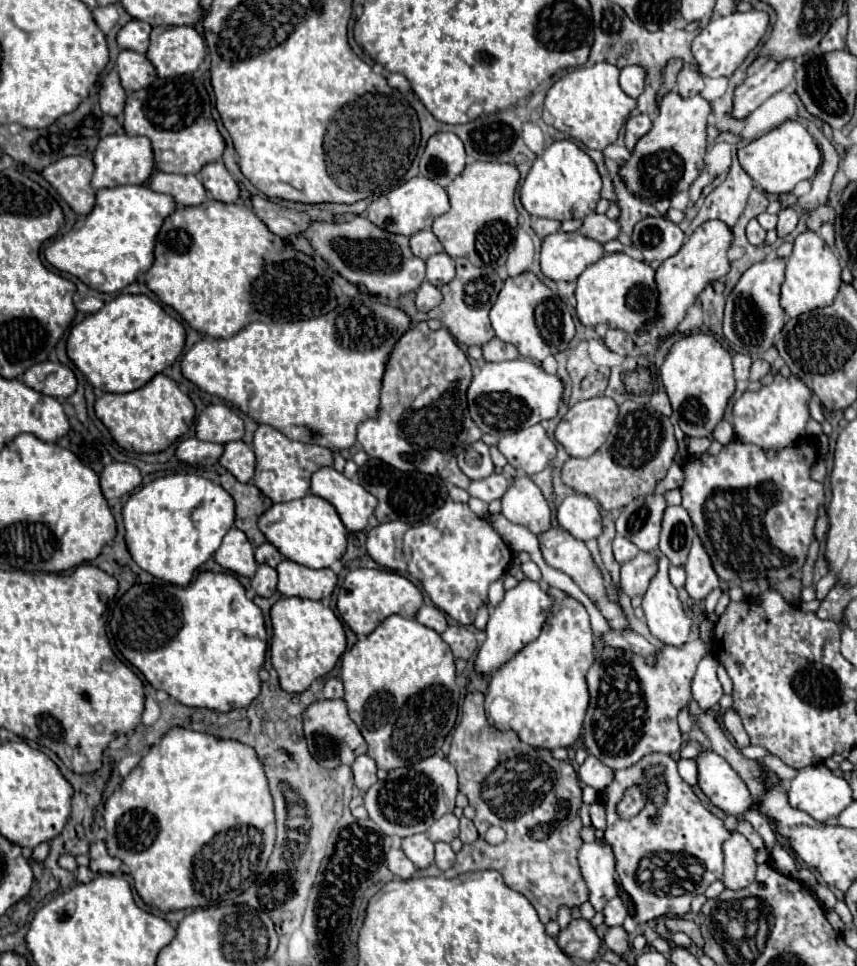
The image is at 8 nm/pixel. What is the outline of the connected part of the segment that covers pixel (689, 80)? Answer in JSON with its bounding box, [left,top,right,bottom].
[677,68,703,98]

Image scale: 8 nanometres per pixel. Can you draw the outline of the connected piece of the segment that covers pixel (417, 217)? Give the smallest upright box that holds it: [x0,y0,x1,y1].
[367,176,449,236]

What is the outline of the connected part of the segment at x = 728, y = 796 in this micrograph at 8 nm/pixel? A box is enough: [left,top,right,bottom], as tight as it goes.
[695,748,753,814]

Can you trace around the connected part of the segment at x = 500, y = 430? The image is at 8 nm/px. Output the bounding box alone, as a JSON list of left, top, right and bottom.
[467,358,563,436]

